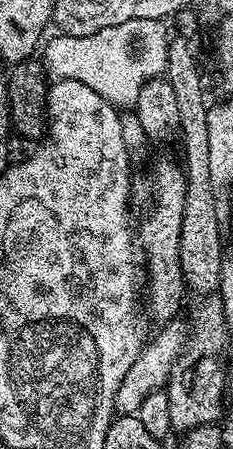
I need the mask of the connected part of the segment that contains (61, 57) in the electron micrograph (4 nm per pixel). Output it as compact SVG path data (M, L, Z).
M158 18L126 20L126 24L102 28L102 32L81 38L69 34L49 37L42 50L44 69L53 79L78 80L86 88L94 88L98 96L117 108L135 107L143 86L152 78L161 77L167 68L170 30L164 25Z

